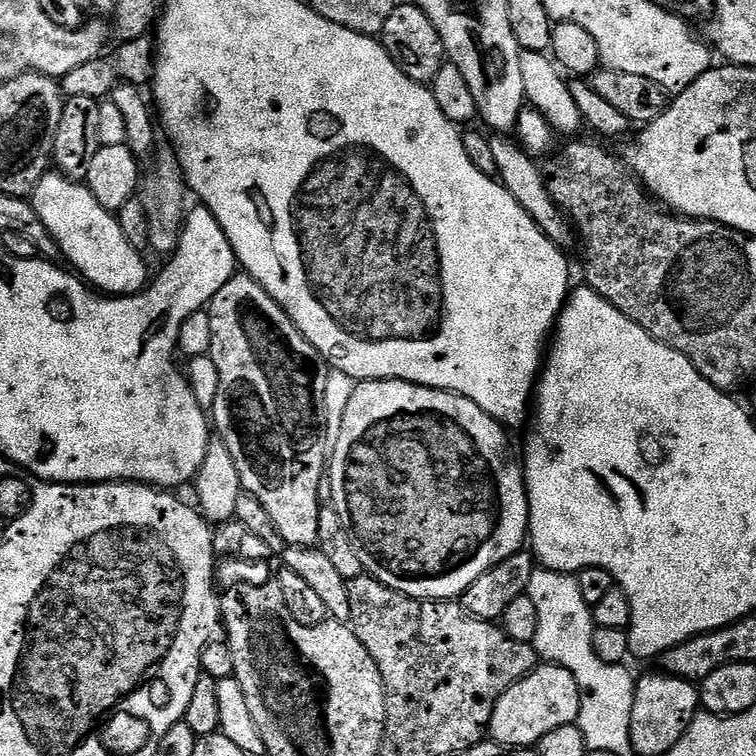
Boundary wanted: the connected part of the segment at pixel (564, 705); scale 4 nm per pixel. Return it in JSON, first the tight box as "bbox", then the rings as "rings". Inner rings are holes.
{"bbox":[488,662,580,749],"rings":[[[544,662],[498,698],[490,718],[488,736],[505,748],[531,749],[542,734],[550,734],[550,730],[558,730],[558,726],[577,723],[579,718],[580,691],[574,674],[562,666]]]}

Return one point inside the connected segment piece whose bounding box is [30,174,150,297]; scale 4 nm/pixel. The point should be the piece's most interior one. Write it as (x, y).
(91, 238)

